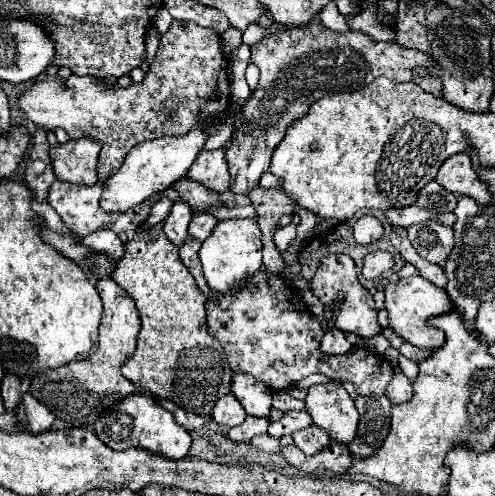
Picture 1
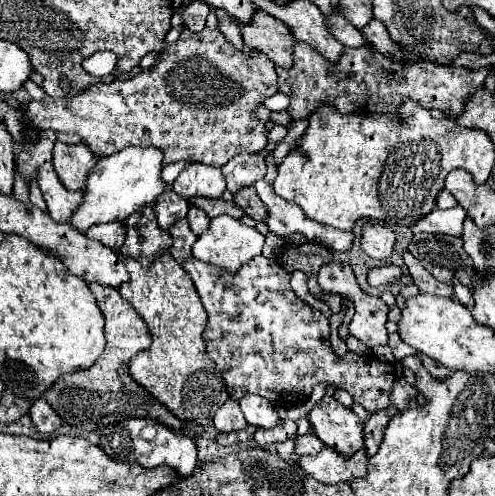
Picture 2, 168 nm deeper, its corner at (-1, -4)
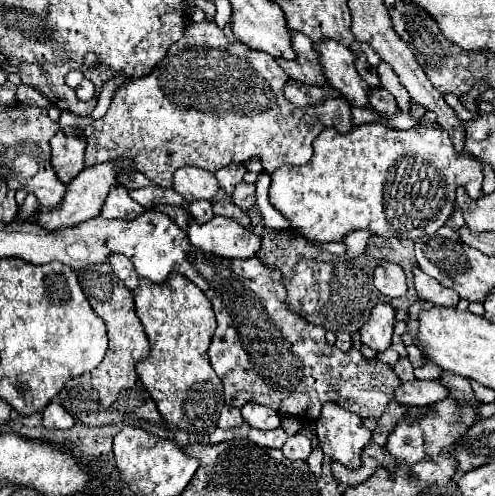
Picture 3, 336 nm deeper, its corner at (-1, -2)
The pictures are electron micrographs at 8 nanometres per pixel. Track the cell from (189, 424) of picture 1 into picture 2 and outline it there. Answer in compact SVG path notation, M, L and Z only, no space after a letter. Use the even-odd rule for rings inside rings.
M90 284L88 288L94 294L96 304L104 314L106 350L92 368L62 376L62 380L58 380L54 388L46 390L44 400L58 412L58 416L66 424L76 426L80 430L98 430L100 424L108 426L126 418L150 418L150 420L162 422L174 432L180 432L182 422L176 416L172 416L166 410L166 406L162 406L156 398L152 398L150 392L146 392L146 388L142 388L128 376L130 358L136 356L136 352L142 352L152 344L146 322L138 316L132 304L120 296L116 288L102 286L102 284Z

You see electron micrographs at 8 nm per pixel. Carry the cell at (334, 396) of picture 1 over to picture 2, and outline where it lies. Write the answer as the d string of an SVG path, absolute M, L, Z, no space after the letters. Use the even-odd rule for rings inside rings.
M324 396L310 410L316 436L340 454L352 456L364 446L364 422L334 396Z

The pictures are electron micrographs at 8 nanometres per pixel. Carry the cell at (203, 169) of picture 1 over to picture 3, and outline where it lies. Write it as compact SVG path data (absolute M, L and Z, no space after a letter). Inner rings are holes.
M190 166L190 168L180 168L178 172L174 172L172 188L186 202L194 202L194 200L212 200L220 186L212 172L202 170L198 166Z

